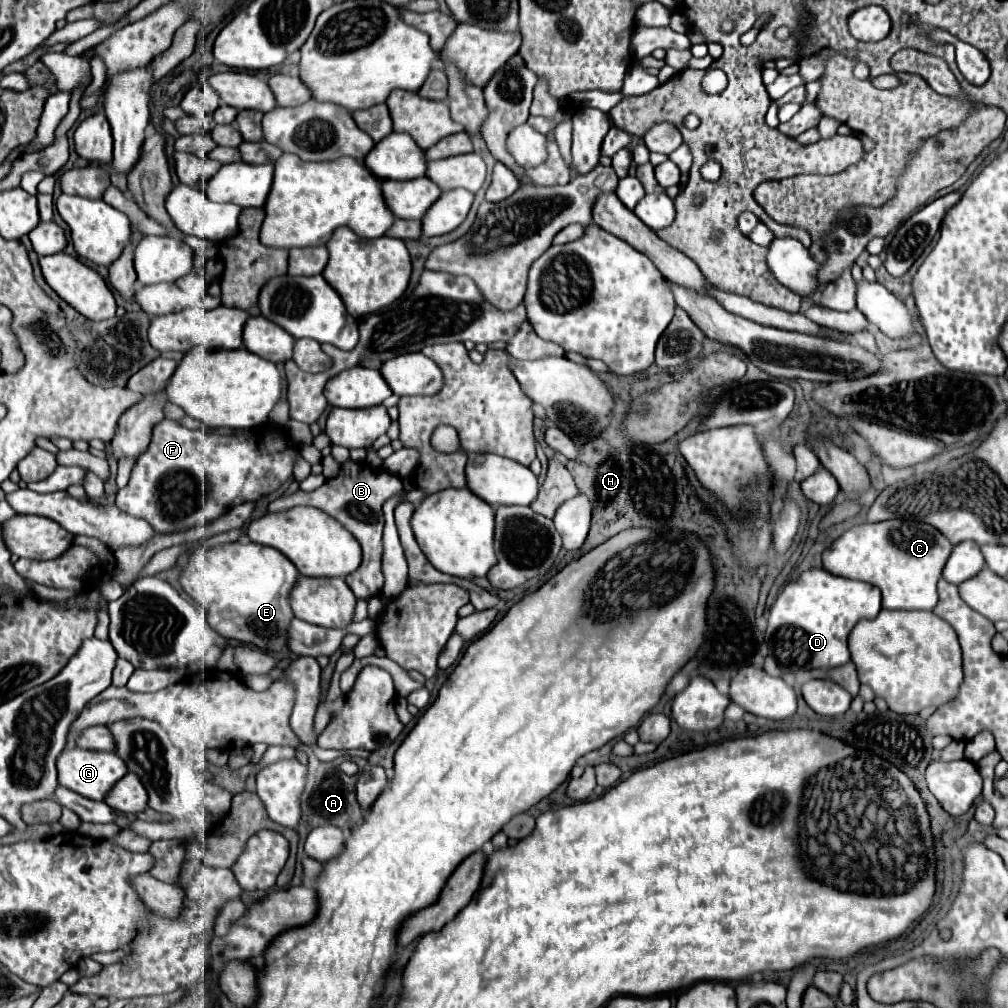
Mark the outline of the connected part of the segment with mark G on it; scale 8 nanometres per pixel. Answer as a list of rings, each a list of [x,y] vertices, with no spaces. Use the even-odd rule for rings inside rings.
[[[73,748],[73,750],[63,750],[61,756],[57,758],[57,770],[59,770],[59,784],[65,788],[83,794],[85,798],[91,800],[103,800],[103,794],[127,774],[127,766],[115,752],[93,752],[93,750],[83,750],[83,748]]]

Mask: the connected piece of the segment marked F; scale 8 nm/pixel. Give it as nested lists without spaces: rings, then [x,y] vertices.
[[[163,420],[153,428],[153,438],[143,456],[137,458],[129,484],[117,492],[117,506],[135,518],[147,520],[159,534],[185,532],[195,526],[205,526],[221,514],[243,504],[275,492],[293,472],[297,446],[287,438],[271,438],[267,430],[251,430],[243,436],[217,436],[199,430],[183,428],[175,420]]]

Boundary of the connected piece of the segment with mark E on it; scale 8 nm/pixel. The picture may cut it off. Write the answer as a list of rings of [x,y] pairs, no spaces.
[[[231,542],[215,548],[201,546],[189,558],[179,578],[183,590],[207,610],[207,620],[217,634],[279,656],[289,654],[289,624],[293,620],[289,596],[297,580],[299,570],[287,556],[253,542]]]

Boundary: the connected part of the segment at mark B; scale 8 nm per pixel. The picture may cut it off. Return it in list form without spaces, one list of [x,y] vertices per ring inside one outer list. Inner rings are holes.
[[[349,460],[347,464],[341,466],[339,476],[327,480],[321,488],[317,488],[313,492],[297,490],[291,496],[281,496],[269,504],[269,512],[285,512],[295,506],[313,506],[313,508],[323,510],[325,514],[329,514],[337,522],[341,522],[361,542],[361,548],[363,548],[363,562],[351,576],[347,576],[347,584],[357,598],[369,600],[371,596],[375,596],[383,588],[383,572],[381,572],[383,510],[381,510],[381,506],[391,496],[399,494],[401,490],[403,490],[403,482],[395,474],[389,474],[387,470],[381,470],[379,474],[375,474],[367,464],[363,466],[363,464]]]

